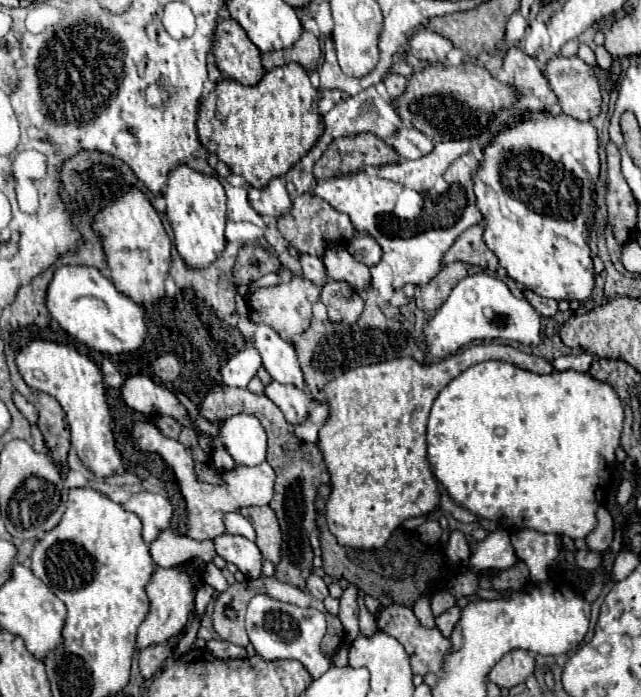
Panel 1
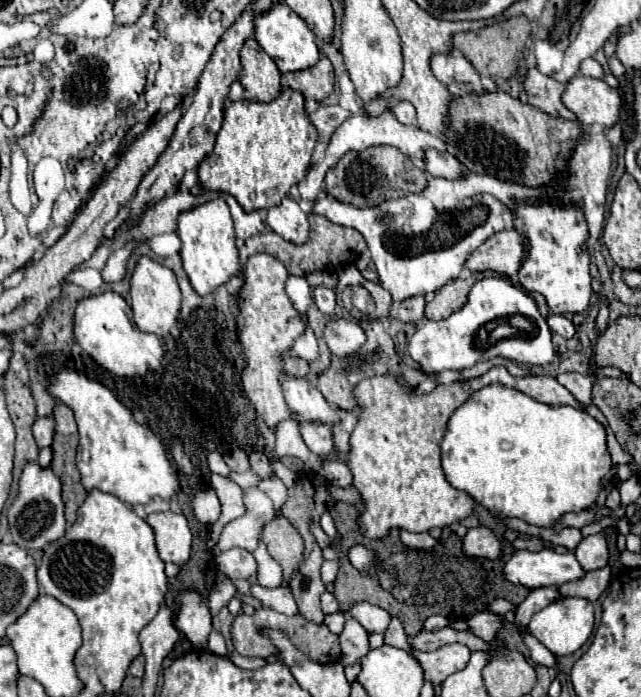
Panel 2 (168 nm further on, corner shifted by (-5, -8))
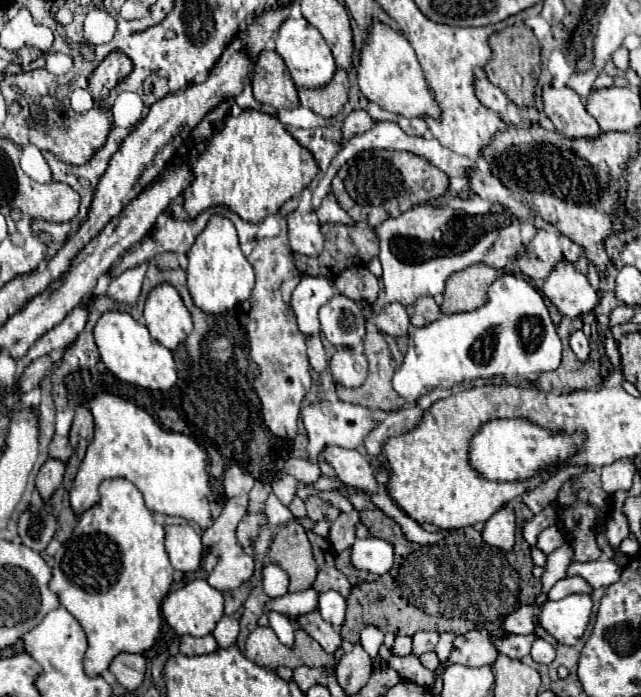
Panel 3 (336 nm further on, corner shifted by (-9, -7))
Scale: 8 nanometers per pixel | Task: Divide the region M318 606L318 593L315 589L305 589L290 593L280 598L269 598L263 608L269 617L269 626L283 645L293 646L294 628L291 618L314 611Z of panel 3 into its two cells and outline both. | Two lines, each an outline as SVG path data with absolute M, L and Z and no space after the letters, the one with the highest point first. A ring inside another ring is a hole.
M313 588L294 593L287 592L280 598L269 598L263 604L266 613L277 611L277 613L293 619L298 617L298 615L304 615L305 613L314 611L317 606L318 593Z
M277 611L268 612L269 626L275 631L275 635L283 645L293 646L294 628L291 617L277 613Z

